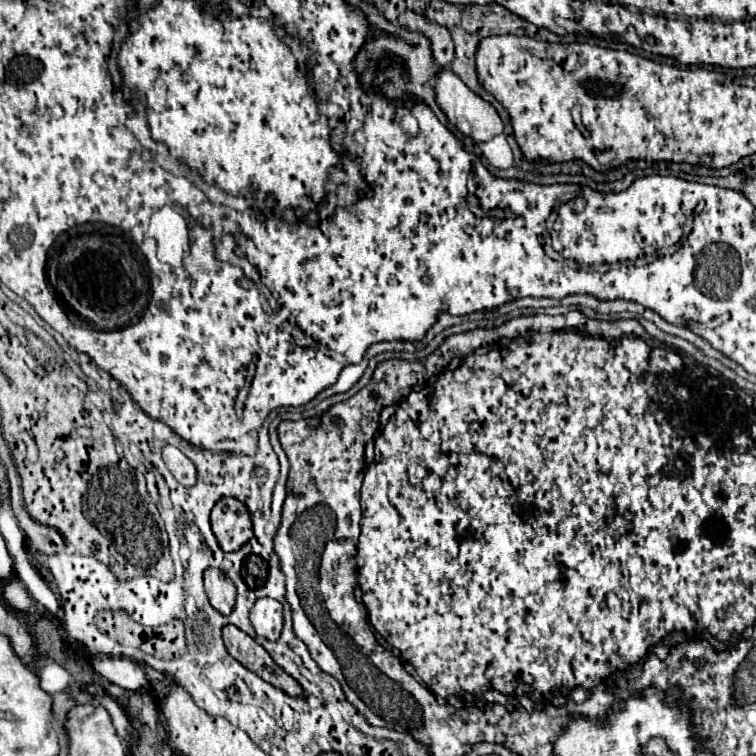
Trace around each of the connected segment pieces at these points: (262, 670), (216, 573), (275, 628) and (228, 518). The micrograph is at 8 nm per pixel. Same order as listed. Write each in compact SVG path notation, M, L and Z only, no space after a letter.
M227 625L223 627L223 641L229 655L235 657L243 667L257 673L261 679L265 679L273 687L283 689L287 695L295 695L295 697L303 695L301 685L291 675L287 675L281 667L277 667L271 655L259 643L255 643L249 635L245 635L233 625Z
M207 569L205 571L205 593L209 603L221 613L221 615L229 615L235 607L235 599L237 599L237 589L233 585L233 581L223 575L219 569Z
M263 597L257 599L251 615L249 615L255 631L259 637L265 637L269 641L277 641L281 637L281 629L283 629L283 607L279 601Z
M223 497L211 511L211 529L223 551L239 551L253 537L249 509L233 497Z

